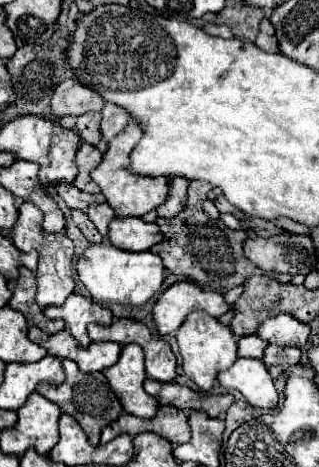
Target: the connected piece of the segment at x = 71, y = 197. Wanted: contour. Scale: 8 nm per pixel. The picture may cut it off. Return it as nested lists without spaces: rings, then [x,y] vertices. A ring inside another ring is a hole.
[[[65,182],[57,184],[55,190],[57,190],[57,194],[65,200],[65,204],[67,204],[69,208],[75,208],[75,210],[81,210],[81,212],[85,212],[85,208],[87,208],[91,202],[105,202],[101,194],[87,194],[87,192],[83,192],[83,190],[75,188],[73,184],[65,184]]]

